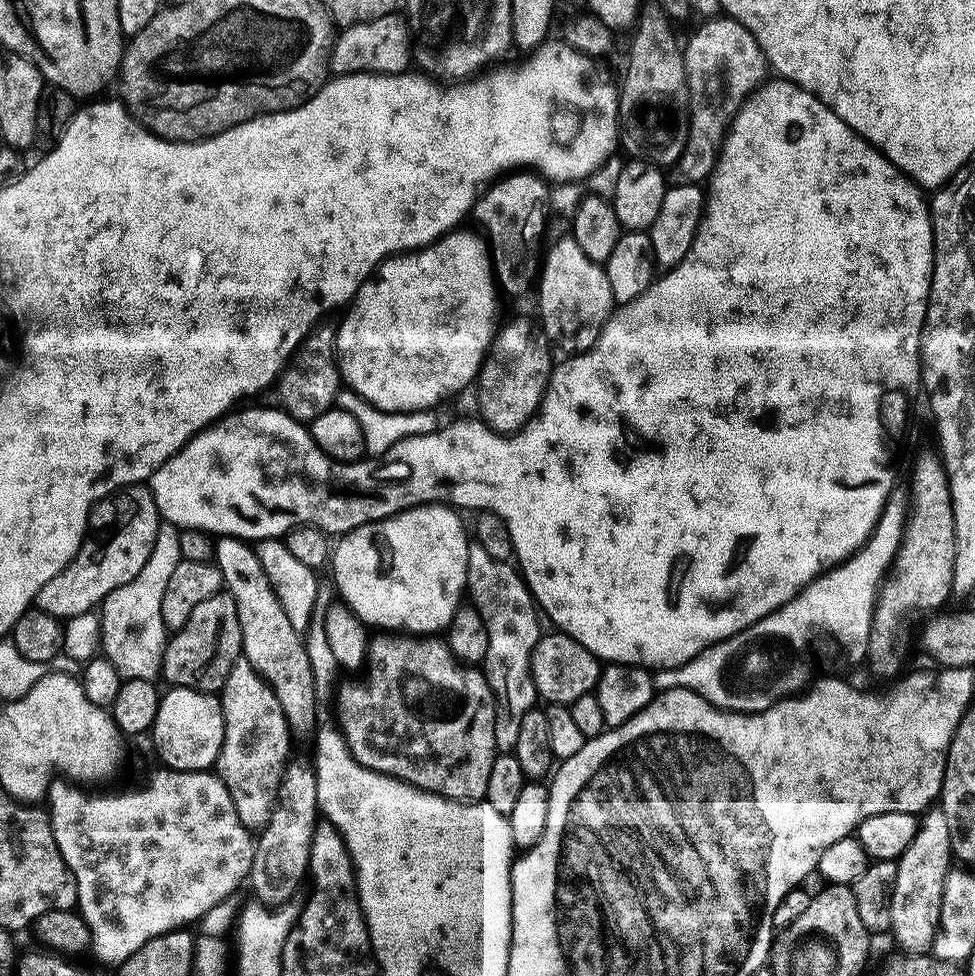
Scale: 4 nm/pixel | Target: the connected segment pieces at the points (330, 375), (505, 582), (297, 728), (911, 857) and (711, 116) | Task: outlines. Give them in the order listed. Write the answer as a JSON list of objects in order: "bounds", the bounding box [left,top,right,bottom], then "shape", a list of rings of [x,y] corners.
[{"bounds":[274,330,342,422],"shape":[[[316,330],[305,338],[290,366],[280,373],[274,392],[280,395],[278,404],[283,411],[295,420],[310,422],[337,403],[342,392],[340,388],[342,389],[342,375],[336,351],[336,337],[332,334],[323,336],[320,330]]]},{"bounds":[466,542,542,754],"shape":[[[477,542],[469,543],[466,592],[482,615],[489,638],[482,671],[489,684],[504,687],[502,707],[496,714],[496,751],[500,754],[508,754],[515,749],[524,715],[537,707],[538,697],[532,681],[532,646],[542,635],[542,629],[536,625],[534,597],[528,591],[523,575],[510,565],[491,557]]]},{"bounds":[214,536,317,736],"shape":[[[220,536],[216,540],[214,563],[224,579],[223,587],[238,606],[238,622],[242,626],[244,643],[243,659],[272,689],[289,729],[300,736],[308,731],[311,733],[317,727],[316,680],[312,677],[312,660],[296,633],[299,632],[297,625],[290,622],[286,610],[278,602],[262,570],[262,562],[258,562],[255,547],[234,536]]]},{"bounds":[888,810,954,956],"shape":[[[942,810],[927,811],[914,842],[896,860],[896,877],[888,898],[888,923],[901,953],[922,956],[933,951],[940,927],[944,883],[954,862],[953,825]]]},{"bounds":[674,18,769,184],"shape":[[[721,18],[705,19],[703,23],[701,23],[704,25],[702,25],[701,28],[698,29],[697,32],[689,38],[688,45],[685,43],[682,48],[682,51],[684,53],[684,69],[686,70],[686,82],[688,83],[688,106],[690,111],[688,114],[688,135],[685,136],[682,141],[679,159],[676,160],[674,164],[674,170],[676,170],[677,174],[680,175],[680,177],[678,177],[678,180],[681,184],[700,184],[701,182],[707,181],[708,177],[712,175],[712,167],[716,164],[716,157],[718,155],[718,151],[721,146],[727,124],[730,120],[730,111],[728,112],[728,96],[726,93],[724,93],[724,72],[740,72],[741,86],[744,88],[748,88],[747,90],[752,90],[765,81],[766,75],[764,76],[764,72],[767,73],[769,71],[768,61],[764,59],[764,55],[762,54],[762,50],[758,46],[758,42],[754,38],[754,34],[750,34],[750,30],[746,30],[746,26],[742,26],[741,24],[739,24],[735,18],[723,18],[724,20],[720,19]]]}]

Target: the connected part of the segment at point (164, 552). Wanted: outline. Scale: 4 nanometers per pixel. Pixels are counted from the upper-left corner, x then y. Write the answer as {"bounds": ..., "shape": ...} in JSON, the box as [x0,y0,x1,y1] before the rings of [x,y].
{"bounds":[100,521,183,681],"shape":[[[163,521],[150,558],[146,560],[142,570],[130,582],[108,594],[100,606],[101,649],[103,655],[118,670],[121,679],[142,678],[153,681],[163,669],[166,629],[162,622],[161,602],[174,567],[183,559],[180,533],[175,524]]]}

